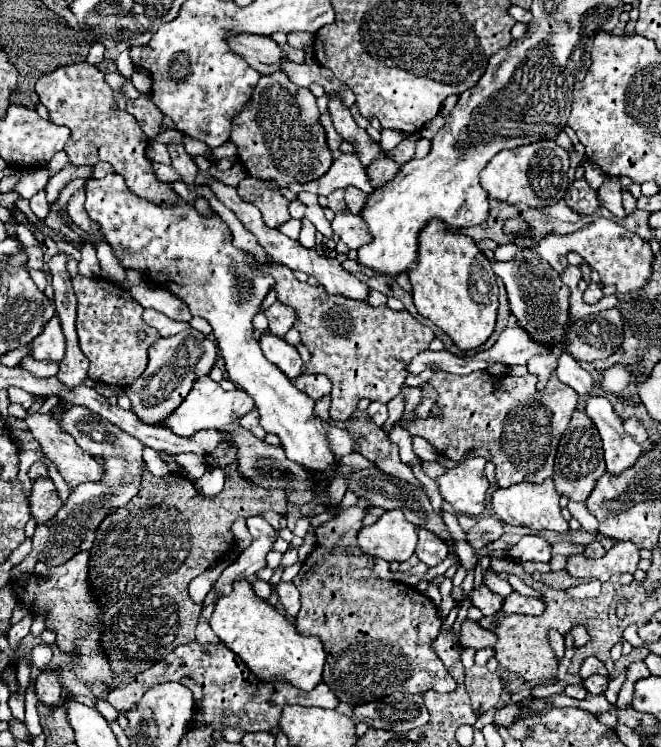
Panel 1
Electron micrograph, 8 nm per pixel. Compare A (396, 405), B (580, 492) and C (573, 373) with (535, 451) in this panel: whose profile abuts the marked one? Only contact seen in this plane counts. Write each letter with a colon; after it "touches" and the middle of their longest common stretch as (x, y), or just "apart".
A: touches (403, 406)
B: touches (559, 441)
C: touches (566, 383)

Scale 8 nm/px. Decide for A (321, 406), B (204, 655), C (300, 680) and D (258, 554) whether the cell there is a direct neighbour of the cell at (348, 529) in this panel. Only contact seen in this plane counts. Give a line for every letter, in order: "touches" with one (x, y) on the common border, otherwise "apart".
A: apart
B: touches (331, 690)
C: touches (322, 645)
D: apart

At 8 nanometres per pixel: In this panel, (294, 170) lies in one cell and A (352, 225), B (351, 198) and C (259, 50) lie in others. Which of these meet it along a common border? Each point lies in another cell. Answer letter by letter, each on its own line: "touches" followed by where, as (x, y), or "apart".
A: apart
B: apart
C: touches (270, 73)

